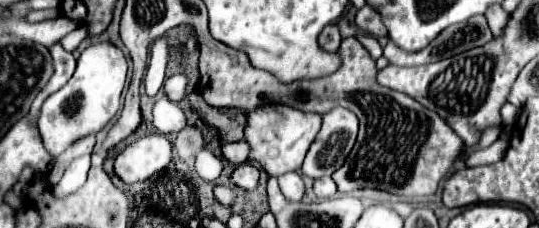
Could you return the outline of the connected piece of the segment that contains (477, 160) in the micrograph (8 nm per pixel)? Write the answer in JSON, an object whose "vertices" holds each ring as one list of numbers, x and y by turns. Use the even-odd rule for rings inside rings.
{"vertices":[[498,139,487,148,471,153,466,158,465,163,468,167,496,163,504,157,508,147,508,141]]}

